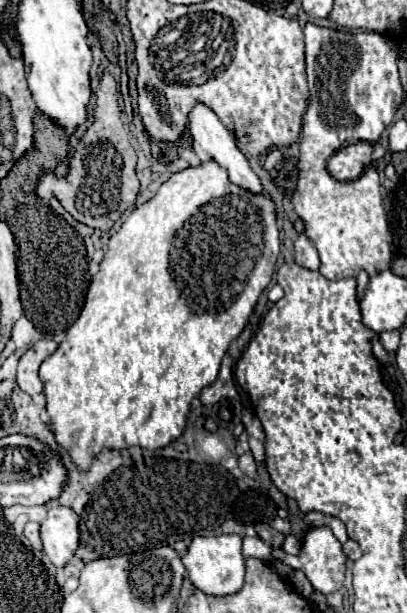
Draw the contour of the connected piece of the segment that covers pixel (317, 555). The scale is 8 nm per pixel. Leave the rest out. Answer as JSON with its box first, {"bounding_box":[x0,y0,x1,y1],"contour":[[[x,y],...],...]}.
{"bounding_box":[274,526,347,595],"contour":[[[316,526],[304,534],[302,554],[288,556],[288,554],[280,554],[280,550],[274,550],[274,558],[282,560],[284,564],[290,564],[292,568],[302,570],[308,576],[308,580],[314,584],[316,591],[324,595],[335,592],[343,586],[347,557],[342,552],[342,544],[336,540],[336,536],[332,534],[332,530],[328,526]]]}

